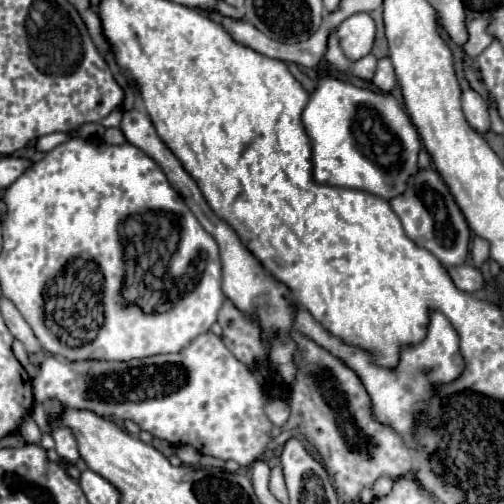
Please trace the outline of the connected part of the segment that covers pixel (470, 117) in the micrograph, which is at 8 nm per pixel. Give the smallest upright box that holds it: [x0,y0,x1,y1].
[462,89,490,131]

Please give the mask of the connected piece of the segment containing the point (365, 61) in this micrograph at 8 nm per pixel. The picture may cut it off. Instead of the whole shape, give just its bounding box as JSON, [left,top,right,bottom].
[352,55,378,81]

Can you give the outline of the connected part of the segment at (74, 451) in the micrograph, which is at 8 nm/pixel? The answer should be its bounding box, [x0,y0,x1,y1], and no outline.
[50,427,80,463]

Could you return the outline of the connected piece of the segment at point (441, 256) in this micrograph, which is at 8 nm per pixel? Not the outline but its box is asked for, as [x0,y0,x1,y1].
[390,169,470,267]

